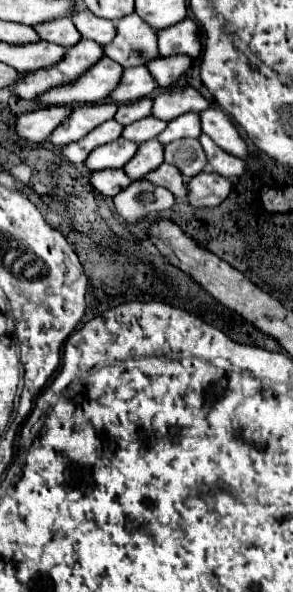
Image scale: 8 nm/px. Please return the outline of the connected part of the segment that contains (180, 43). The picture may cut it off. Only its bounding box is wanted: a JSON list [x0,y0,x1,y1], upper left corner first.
[157,19,201,57]

